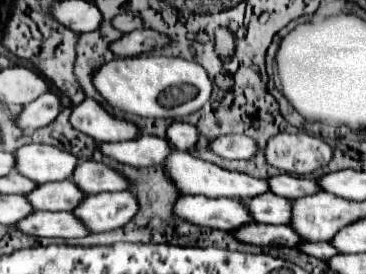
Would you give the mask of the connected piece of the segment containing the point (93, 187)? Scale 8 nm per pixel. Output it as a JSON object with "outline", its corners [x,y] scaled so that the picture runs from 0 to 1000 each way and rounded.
{"outline":[[[221,588],[210,602],[210,631],[199,631],[199,661],[221,697],[243,712],[265,712],[281,697],[314,704],[358,690],[358,661],[342,639],[265,588]]]}

